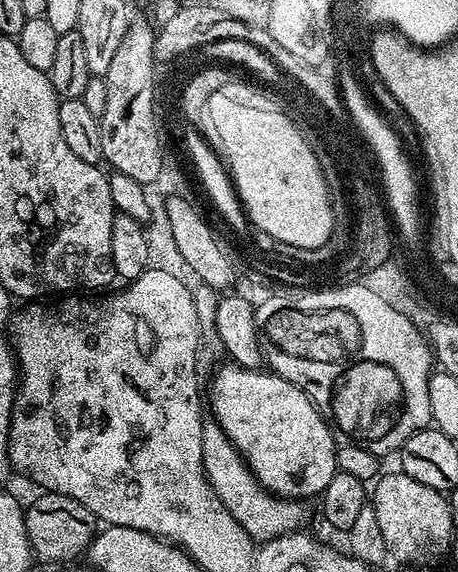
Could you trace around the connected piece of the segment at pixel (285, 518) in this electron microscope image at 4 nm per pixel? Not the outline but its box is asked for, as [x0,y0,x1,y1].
[202,422,306,542]

